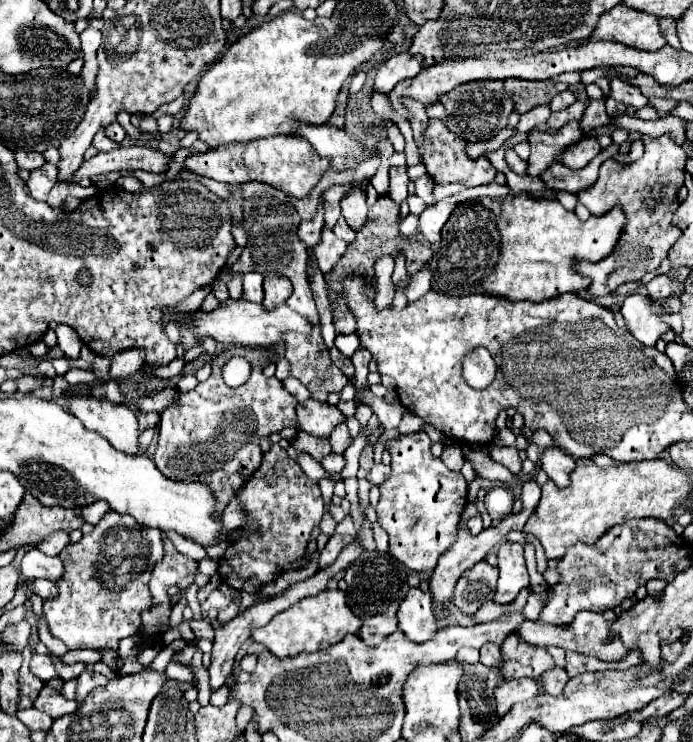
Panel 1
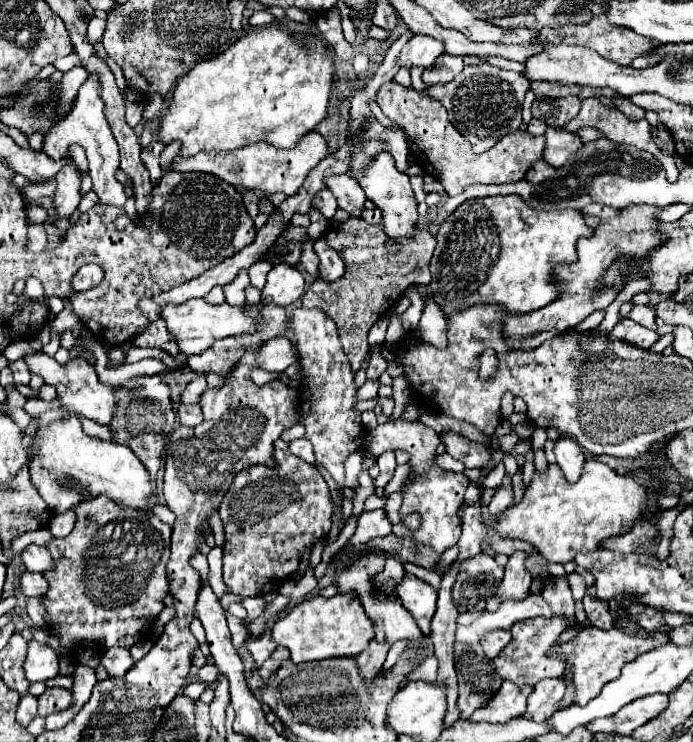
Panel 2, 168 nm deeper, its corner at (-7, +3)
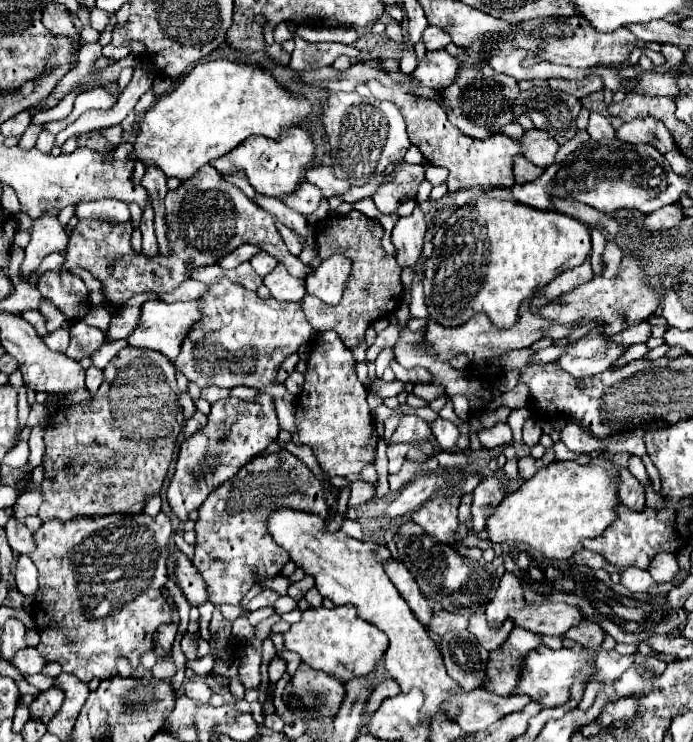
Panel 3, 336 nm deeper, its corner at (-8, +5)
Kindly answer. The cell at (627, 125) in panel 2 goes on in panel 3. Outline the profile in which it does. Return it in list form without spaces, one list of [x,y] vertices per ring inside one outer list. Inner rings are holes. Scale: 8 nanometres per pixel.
[[[590,113],[590,123],[588,123],[588,133],[594,141],[604,139],[604,137],[614,137],[616,131],[610,125],[610,119],[600,115],[600,113]]]

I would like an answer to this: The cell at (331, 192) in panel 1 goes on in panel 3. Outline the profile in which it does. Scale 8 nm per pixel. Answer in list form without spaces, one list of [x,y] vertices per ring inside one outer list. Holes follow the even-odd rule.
[[[302,181],[294,193],[282,197],[282,201],[290,209],[298,211],[300,215],[310,215],[312,211],[316,211],[318,205],[320,205],[320,199],[322,199],[320,189],[314,187],[312,183],[308,183],[308,181]]]

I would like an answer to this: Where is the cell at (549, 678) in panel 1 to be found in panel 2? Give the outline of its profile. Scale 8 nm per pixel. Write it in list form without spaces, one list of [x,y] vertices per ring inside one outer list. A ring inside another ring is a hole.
[[[561,677],[539,681],[533,687],[533,693],[529,695],[525,715],[535,721],[543,721],[551,717],[551,713],[555,713],[557,703],[563,699],[563,695],[565,695],[565,683]]]

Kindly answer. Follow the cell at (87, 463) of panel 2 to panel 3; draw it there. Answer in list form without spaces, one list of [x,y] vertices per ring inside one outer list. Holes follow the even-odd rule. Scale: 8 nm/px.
[[[28,491],[26,495],[20,495],[18,501],[14,503],[14,517],[18,521],[24,521],[24,517],[36,515],[40,503],[42,503],[42,493],[40,491]]]

